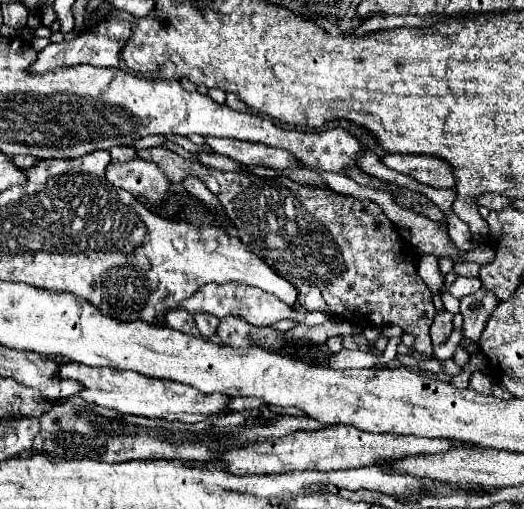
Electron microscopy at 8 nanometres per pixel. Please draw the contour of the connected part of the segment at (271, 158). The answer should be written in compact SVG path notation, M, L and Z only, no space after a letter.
M204 136L206 144L212 152L228 156L240 164L252 166L272 166L272 168L296 168L298 162L290 152L282 152L278 148L270 148L266 144L242 142L242 140L222 140L214 136Z

